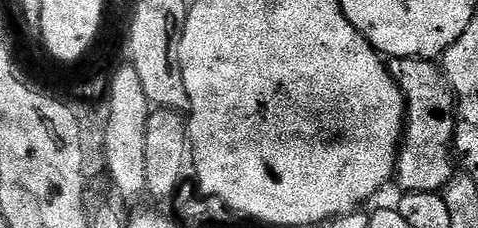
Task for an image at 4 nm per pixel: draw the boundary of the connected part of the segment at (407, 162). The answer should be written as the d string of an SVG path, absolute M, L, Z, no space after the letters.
M390 58L387 66L405 98L405 134L397 152L395 183L405 193L444 192L455 174L457 117L453 91L436 62Z

